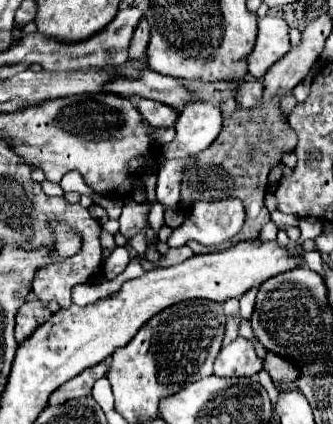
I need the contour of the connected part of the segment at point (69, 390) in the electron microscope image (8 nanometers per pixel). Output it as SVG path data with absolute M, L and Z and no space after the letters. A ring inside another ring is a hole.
M97 364L97 366L91 366L87 370L83 370L79 376L71 378L67 384L59 386L51 396L49 396L49 406L59 406L67 400L73 400L73 398L81 398L81 396L87 396L91 394L91 388L95 384L95 380L103 378L107 372L107 364Z

